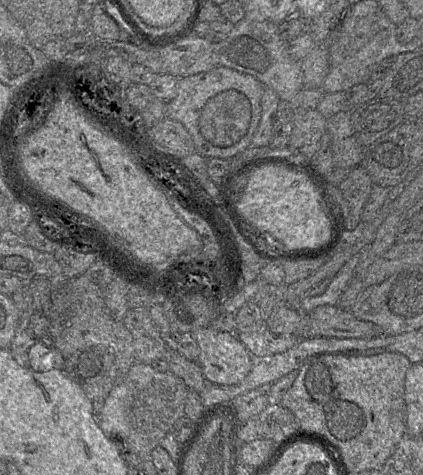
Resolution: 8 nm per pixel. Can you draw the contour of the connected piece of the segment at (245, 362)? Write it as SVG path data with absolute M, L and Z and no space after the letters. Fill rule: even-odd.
M210 326L187 333L194 334L194 338L199 346L200 354L197 363L207 383L216 385L236 385L240 383L251 370L255 358L238 339L236 333L219 331Z

